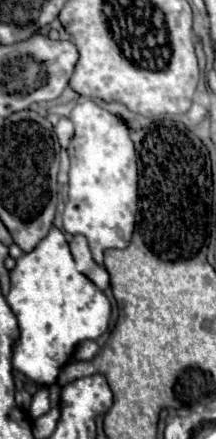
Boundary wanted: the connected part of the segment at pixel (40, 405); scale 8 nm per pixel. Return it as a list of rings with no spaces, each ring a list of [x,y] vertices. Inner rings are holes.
[[[47,387],[39,389],[37,395],[33,397],[33,403],[31,403],[31,409],[29,409],[29,417],[35,421],[37,417],[45,415],[45,411],[49,411],[49,393],[47,393]]]

